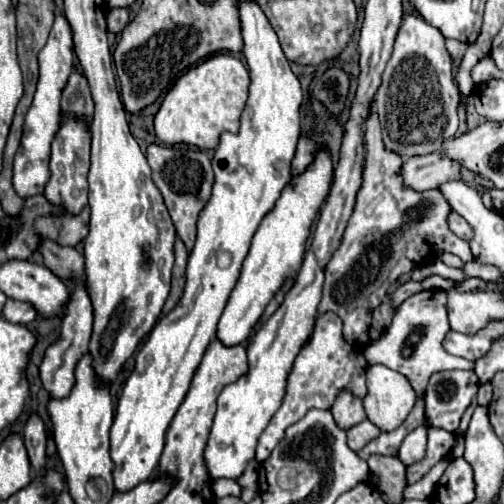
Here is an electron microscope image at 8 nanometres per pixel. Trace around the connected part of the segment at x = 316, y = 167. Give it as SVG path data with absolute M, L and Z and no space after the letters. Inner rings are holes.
M318 148L314 152L312 164L304 172L290 178L290 182L282 190L280 198L276 200L274 208L260 222L260 226L252 238L250 252L242 262L240 278L238 278L234 290L230 292L226 308L218 320L216 338L224 346L236 346L236 344L246 342L250 338L256 322L264 314L264 308L268 306L268 302L276 296L276 292L284 286L284 282L290 280L300 270L312 222L330 192L332 172L334 172L334 166L332 166L330 150Z

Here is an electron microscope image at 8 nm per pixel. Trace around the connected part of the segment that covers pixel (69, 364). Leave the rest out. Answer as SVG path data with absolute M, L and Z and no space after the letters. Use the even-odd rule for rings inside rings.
M84 280L78 282L78 286L72 290L72 298L66 306L66 316L62 318L58 338L46 348L44 360L40 364L40 380L44 390L50 394L50 398L66 398L76 384L74 368L78 360L88 352L88 338L92 334L92 304L84 286Z

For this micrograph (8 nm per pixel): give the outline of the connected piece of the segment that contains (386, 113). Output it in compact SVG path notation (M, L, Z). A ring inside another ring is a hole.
M408 14L398 30L392 58L376 94L376 112L386 150L402 158L426 156L440 150L458 130L460 100L462 94L454 84L452 58L444 46L444 36L434 26L428 26L424 18Z

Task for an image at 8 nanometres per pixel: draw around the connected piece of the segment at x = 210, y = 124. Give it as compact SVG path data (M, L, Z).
M216 54L182 74L166 94L156 118L154 130L164 144L190 144L202 150L216 148L224 130L238 132L240 114L248 100L250 76L246 66L230 54Z

